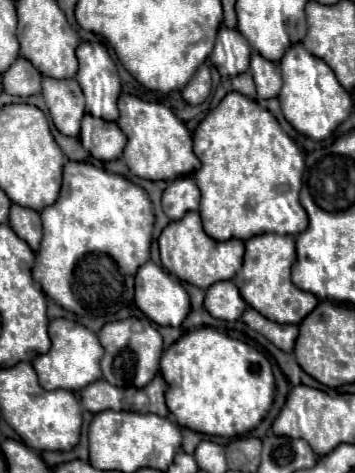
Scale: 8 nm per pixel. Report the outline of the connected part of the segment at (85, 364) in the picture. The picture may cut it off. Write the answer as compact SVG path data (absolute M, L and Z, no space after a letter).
M53 318L49 322L49 338L51 338L49 352L39 354L33 360L33 368L39 376L39 384L45 390L65 388L65 390L75 392L75 390L85 388L89 382L95 382L97 378L101 378L99 362L101 362L103 350L95 332L91 332L79 322L73 322L67 318Z

